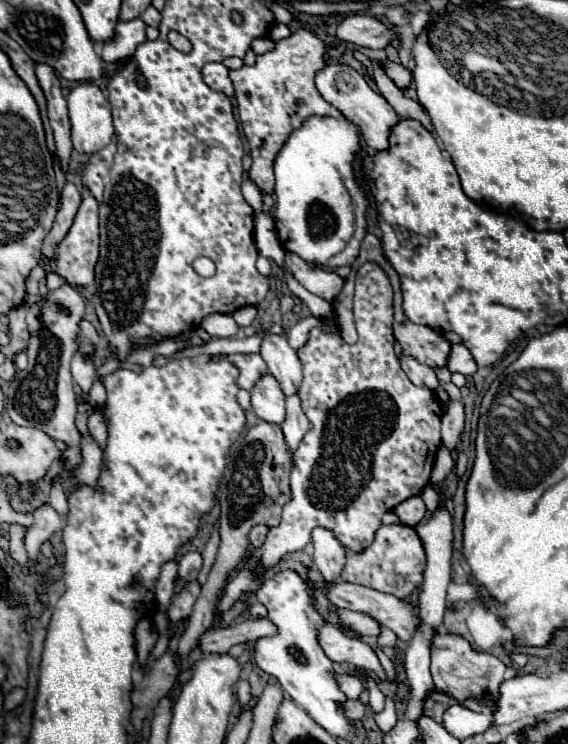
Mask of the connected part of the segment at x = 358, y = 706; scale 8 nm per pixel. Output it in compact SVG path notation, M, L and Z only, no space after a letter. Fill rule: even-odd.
M364 687L362 695L360 695L358 699L354 699L354 701L348 699L348 701L346 701L344 713L346 713L346 717L348 717L350 721L360 721L362 715L364 715L364 711L366 711L366 705L368 705L368 689Z

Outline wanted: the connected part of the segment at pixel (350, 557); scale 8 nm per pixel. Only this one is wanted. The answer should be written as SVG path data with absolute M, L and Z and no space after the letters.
M382 525L376 531L376 539L362 553L346 553L346 565L342 569L342 581L358 583L382 593L390 593L398 599L406 599L422 583L426 567L426 553L420 537L408 525Z

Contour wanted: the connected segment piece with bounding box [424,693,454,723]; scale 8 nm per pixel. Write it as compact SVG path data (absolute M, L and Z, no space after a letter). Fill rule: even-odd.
M430 695L428 699L426 699L426 703L424 703L424 713L428 715L428 717L436 717L434 721L436 723L442 723L442 715L444 715L444 711L452 705L454 701L450 699L450 697L446 697L446 695Z

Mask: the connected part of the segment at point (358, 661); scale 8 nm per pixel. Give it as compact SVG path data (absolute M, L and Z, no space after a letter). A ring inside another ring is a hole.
M324 623L324 627L320 627L318 639L320 639L322 651L334 663L346 663L348 661L350 665L362 667L368 673L374 671L374 675L380 681L386 681L386 673L378 661L378 655L364 641L356 641L356 639L342 635L332 623Z

